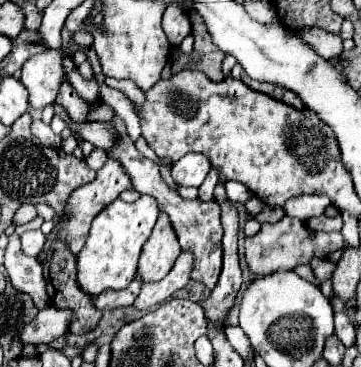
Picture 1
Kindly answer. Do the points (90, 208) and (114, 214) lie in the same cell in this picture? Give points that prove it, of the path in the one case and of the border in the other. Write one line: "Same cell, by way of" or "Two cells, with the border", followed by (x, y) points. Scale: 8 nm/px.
Two cells, with the border (77, 256), (87, 242), (93, 219), (101, 211), (104, 211), (107, 205), (110, 205), (119, 198)

